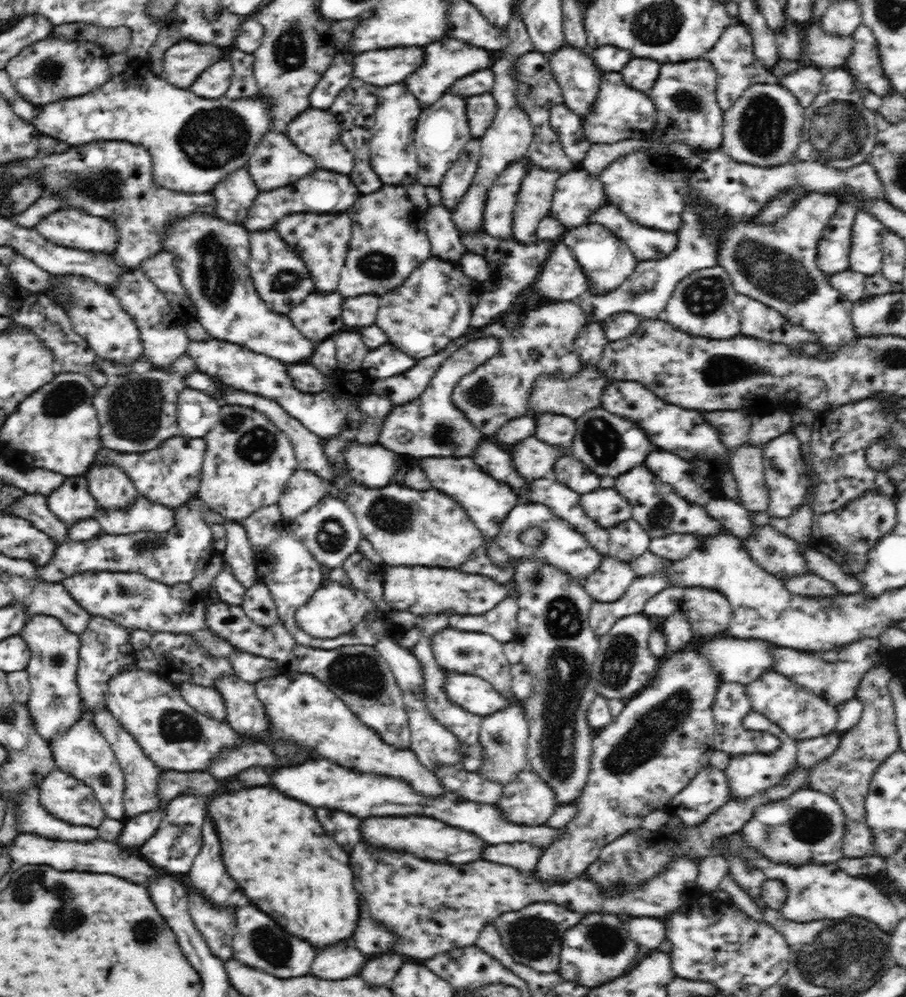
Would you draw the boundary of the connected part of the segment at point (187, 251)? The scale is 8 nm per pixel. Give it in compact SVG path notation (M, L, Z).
M193 212L181 219L176 219L168 228L166 238L162 241L163 250L174 255L175 267L179 272L181 283L185 286L187 295L195 308L195 318L214 339L232 342L238 346L249 347L264 355L273 356L284 363L290 364L291 380L302 391L324 391L338 382L340 373L324 376L308 359L314 352L314 344L306 340L300 330L286 314L278 314L257 293L252 275L249 274L250 234L239 223L228 223L214 215Z

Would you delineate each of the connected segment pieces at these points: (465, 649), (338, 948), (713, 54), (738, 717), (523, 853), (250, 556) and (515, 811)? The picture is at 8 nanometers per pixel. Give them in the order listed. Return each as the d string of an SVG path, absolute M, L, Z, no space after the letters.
M452 628L436 631L431 635L430 646L437 663L444 671L453 671L458 674L476 674L490 682L499 696L514 699L511 689L512 673L511 662L506 658L504 643L488 634L474 634L474 632L460 632Z
M352 938L350 942L336 943L336 946L328 944L317 958L318 962L314 962L312 976L318 976L320 979L348 979L358 974L366 960L372 956L366 956L362 951L358 951Z
M735 21L734 24L726 28L716 44L701 56L702 59L710 61L717 72L715 98L723 111L727 111L734 102L737 102L750 86L776 82L774 76L755 56L753 46L752 32L744 24Z
M722 682L717 690L717 696L713 704L713 712L715 719L715 731L713 734L713 747L715 750L720 750L720 752L726 752L726 754L742 754L743 751L746 753L752 752L762 752L770 753L774 752L774 746L778 746L778 738L773 734L754 734L750 733L750 730L743 728L742 718L745 718L748 712L752 712L751 701L748 700L746 689L744 684L739 682Z
M528 842L502 843L486 846L480 859L532 873L543 851Z
M227 520L223 525L226 529L226 549L222 552L224 566L233 572L242 586L250 588L260 581L254 560L255 552L249 543L246 529L234 521Z
M533 769L522 770L506 784L498 805L510 821L536 825L546 823L555 811L552 789Z

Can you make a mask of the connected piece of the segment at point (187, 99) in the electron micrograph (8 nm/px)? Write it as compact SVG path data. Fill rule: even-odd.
M150 74L146 76L146 80L136 75L136 85L129 86L128 82L106 82L103 86L90 92L89 94L79 95L78 97L66 98L59 102L54 102L48 105L42 105L35 110L35 117L33 118L33 125L42 134L58 139L59 141L66 142L70 146L88 145L91 142L98 141L114 141L123 140L126 142L142 143L148 149L150 156L153 160L153 166L151 171L151 182L157 188L168 189L171 191L179 191L188 194L198 194L211 191L220 181L224 181L230 173L233 173L236 169L241 169L247 166L247 162L250 160L252 153L258 143L262 140L262 137L271 130L272 122L276 120L274 113L272 113L272 103L269 102L267 96L258 94L254 98L242 98L242 99L229 99L228 96L223 95L218 99L204 99L198 97L189 88L180 88L174 86L172 83L168 83L165 78L162 78L156 74Z

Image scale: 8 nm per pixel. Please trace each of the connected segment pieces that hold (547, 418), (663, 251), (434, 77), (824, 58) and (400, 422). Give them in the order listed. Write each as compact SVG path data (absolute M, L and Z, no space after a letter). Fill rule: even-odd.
M552 413L532 415L536 424L536 438L542 442L554 442L554 446L570 446L573 444L577 432L577 423L574 419Z
M610 199L592 210L587 220L602 224L618 239L622 239L629 246L630 252L633 252L634 258L637 258L637 262L666 258L678 242L674 233L653 230L634 222Z
M457 37L442 38L436 42L432 42L423 47L423 56L426 60L422 60L418 67L411 72L410 76L405 80L407 90L416 97L421 105L421 110L432 106L453 86L455 80L462 78L477 70L488 69L492 67L496 54L490 50L486 50L482 46L474 46L473 43L462 41Z
M820 25L808 28L803 44L808 60L823 70L842 66L843 60L853 49L847 37L826 33Z
M476 338L461 346L439 367L430 384L419 398L394 405L381 420L378 444L399 456L415 457L418 460L440 456L470 456L480 448L478 444L486 439L482 430L476 430L467 415L453 402L453 388L464 374L470 374L475 367L490 360L501 349L500 338Z

